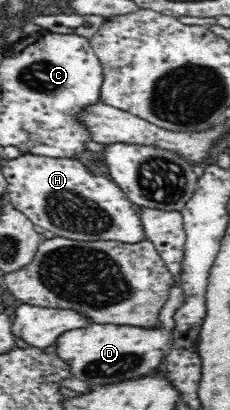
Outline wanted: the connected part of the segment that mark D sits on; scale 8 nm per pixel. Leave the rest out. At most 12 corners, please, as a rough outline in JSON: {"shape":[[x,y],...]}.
{"shape":[[178,283],[160,325],[90,323],[56,341],[70,374],[99,386],[152,373],[171,351]]}

